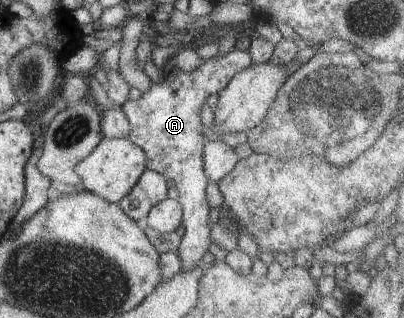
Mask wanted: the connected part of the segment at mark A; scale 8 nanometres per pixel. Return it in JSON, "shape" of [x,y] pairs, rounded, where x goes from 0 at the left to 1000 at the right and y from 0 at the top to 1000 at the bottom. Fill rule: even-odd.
{"shape":[[[577,154],[550,176],[532,173],[522,186],[502,186],[488,220],[443,223],[433,230],[433,242],[413,242],[406,255],[379,261],[374,280],[364,280],[364,292],[354,292],[344,311],[317,314],[300,333],[300,349],[324,399],[317,437],[359,475],[364,535],[386,538],[411,563],[428,563],[446,607],[441,635],[450,651],[450,748],[436,780],[448,814],[446,852],[468,852],[500,824],[502,802],[517,789],[525,767],[517,692],[530,692],[532,670],[517,651],[512,626],[517,557],[502,519],[510,440],[498,418],[498,349],[512,324],[512,305],[552,289],[572,248],[624,198],[621,167],[611,154]]]}

